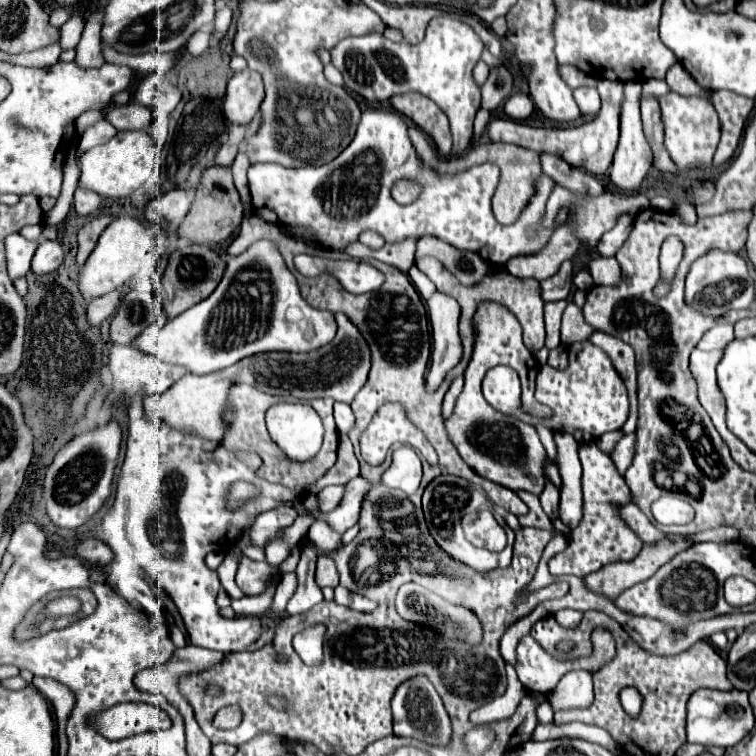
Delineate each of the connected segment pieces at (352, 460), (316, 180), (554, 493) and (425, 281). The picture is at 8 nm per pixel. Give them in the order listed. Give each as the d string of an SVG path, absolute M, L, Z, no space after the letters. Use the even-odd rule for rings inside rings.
M340 435L335 465L327 471L325 479L319 479L309 487L309 493L317 493L325 485L345 485L347 479L359 474L360 464L355 457L354 447L347 435Z
M375 109L363 111L355 139L327 165L289 169L277 163L257 163L249 167L253 213L267 223L307 227L323 249L345 251L367 229L383 235L387 243L433 235L501 267L515 255L537 253L549 241L554 230L541 225L547 197L555 181L542 174L529 209L509 227L499 225L491 211L491 197L497 183L499 167L493 163L483 163L457 175L441 175L425 169L411 147L407 125L401 115ZM401 177L417 179L423 187L419 199L411 205L399 205L391 197L391 185Z
M545 481L545 489L543 489L543 493L539 495L539 499L541 499L543 511L545 511L551 519L557 519L557 509L559 509L559 489L557 489L551 481Z
M416 265L408 271L410 280L424 300L428 300L436 291L435 285L423 274Z

